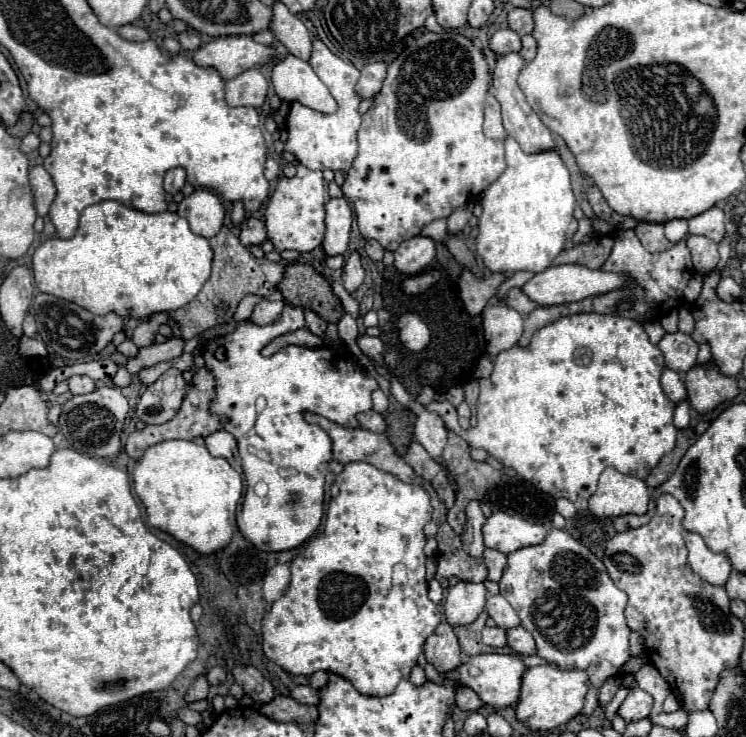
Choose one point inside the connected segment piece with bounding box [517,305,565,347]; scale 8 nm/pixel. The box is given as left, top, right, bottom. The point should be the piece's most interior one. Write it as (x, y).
(542, 316)

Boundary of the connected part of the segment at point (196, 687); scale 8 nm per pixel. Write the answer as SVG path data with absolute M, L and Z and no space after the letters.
M199 677L187 691L185 695L185 701L187 703L195 703L195 701L201 701L201 699L207 699L207 693L209 693L209 683L205 677Z

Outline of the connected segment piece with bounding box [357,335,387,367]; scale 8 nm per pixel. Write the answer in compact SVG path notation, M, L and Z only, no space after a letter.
M363 335L363 337L359 337L359 339L357 339L357 343L359 343L361 351L363 351L369 359L373 359L379 367L387 367L385 359L383 359L383 343L381 343L381 339L379 339L379 337Z

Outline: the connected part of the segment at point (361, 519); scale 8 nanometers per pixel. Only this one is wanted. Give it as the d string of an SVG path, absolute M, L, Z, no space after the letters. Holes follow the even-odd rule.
M347 463L343 467L343 471L337 475L337 483L339 483L339 495L329 501L327 517L325 517L323 527L311 537L311 541L303 547L303 551L289 563L289 569L291 569L289 589L285 591L285 595L281 595L271 605L271 609L263 617L263 651L275 665L279 665L283 671L287 671L291 675L305 675L305 677L309 677L315 671L327 671L327 673L335 673L335 675L347 679L363 695L383 697L383 695L391 695L395 691L395 687L399 685L399 681L409 679L409 673L411 673L413 665L417 663L417 657L423 651L425 639L441 623L441 613L437 611L437 605L433 601L429 601L429 597L427 597L427 581L425 581L425 553L423 553L423 547L427 543L427 537L423 535L423 527L425 527L427 521L431 521L429 495L419 485L403 483L395 475L383 473L383 471L375 469L369 463ZM401 561L407 565L407 571L409 571L407 587L395 587L391 583L393 567L397 563L401 563Z

